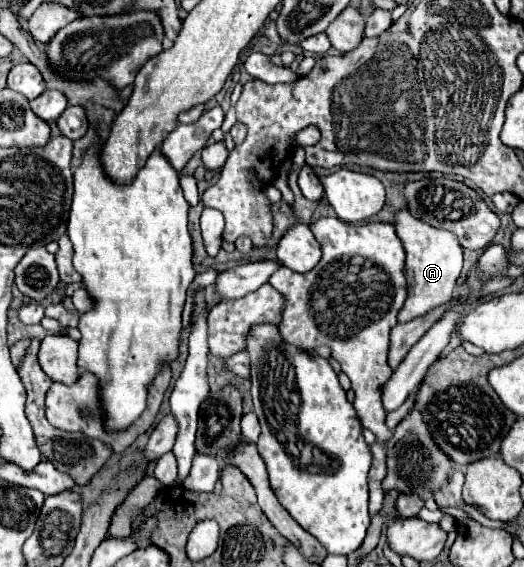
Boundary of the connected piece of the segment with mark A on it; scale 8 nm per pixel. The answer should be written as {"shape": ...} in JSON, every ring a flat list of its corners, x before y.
{"shape":[[402,208,394,214,394,228,406,250,404,274,408,280,408,300,397,315,398,322,406,323,416,316,424,316,428,310,452,298,452,290,456,286,456,280,460,278,464,260,462,246,456,236,452,236,452,232,420,222,416,216,412,216,412,212,408,212,408,208]]}

